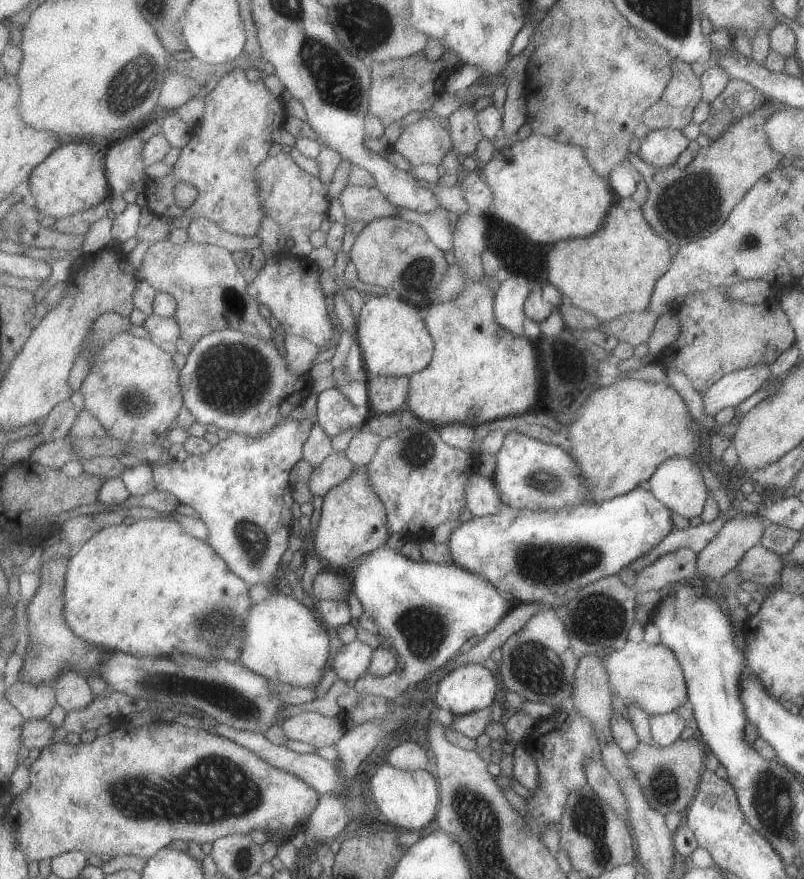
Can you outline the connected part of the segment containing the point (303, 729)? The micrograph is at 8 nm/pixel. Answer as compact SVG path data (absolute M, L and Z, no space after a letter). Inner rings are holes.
M306 711L290 717L283 727L290 740L310 743L317 749L325 746L337 747L340 739L348 732L345 713L331 718L318 712Z

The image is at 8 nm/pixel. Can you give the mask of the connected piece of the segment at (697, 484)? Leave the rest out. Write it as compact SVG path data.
M672 457L665 460L649 478L650 491L672 512L678 512L690 519L701 516L708 496L709 488L704 483L702 469L686 457Z

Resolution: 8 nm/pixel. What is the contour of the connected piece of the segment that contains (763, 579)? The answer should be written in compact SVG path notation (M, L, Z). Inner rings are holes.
M758 544L741 556L737 571L742 581L750 582L754 587L779 587L784 565L781 555Z

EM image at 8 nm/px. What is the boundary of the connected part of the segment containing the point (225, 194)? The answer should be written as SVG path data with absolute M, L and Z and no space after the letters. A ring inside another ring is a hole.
M236 67L229 73L222 75L217 87L207 97L207 111L202 124L194 130L192 142L184 150L176 170L165 177L151 179L146 186L143 196L147 206L154 214L170 217L172 220L190 216L195 219L210 219L217 222L221 229L243 237L257 237L262 232L264 222L256 222L256 206L262 206L258 202L244 202L248 198L248 190L244 186L256 186L259 183L259 166L270 158L270 150L274 148L274 132L283 128L287 118L286 96L276 96L268 89L264 77L257 81L250 80L246 69ZM179 183L194 183L200 189L201 195L194 203L192 209L184 209L177 199L176 189Z

